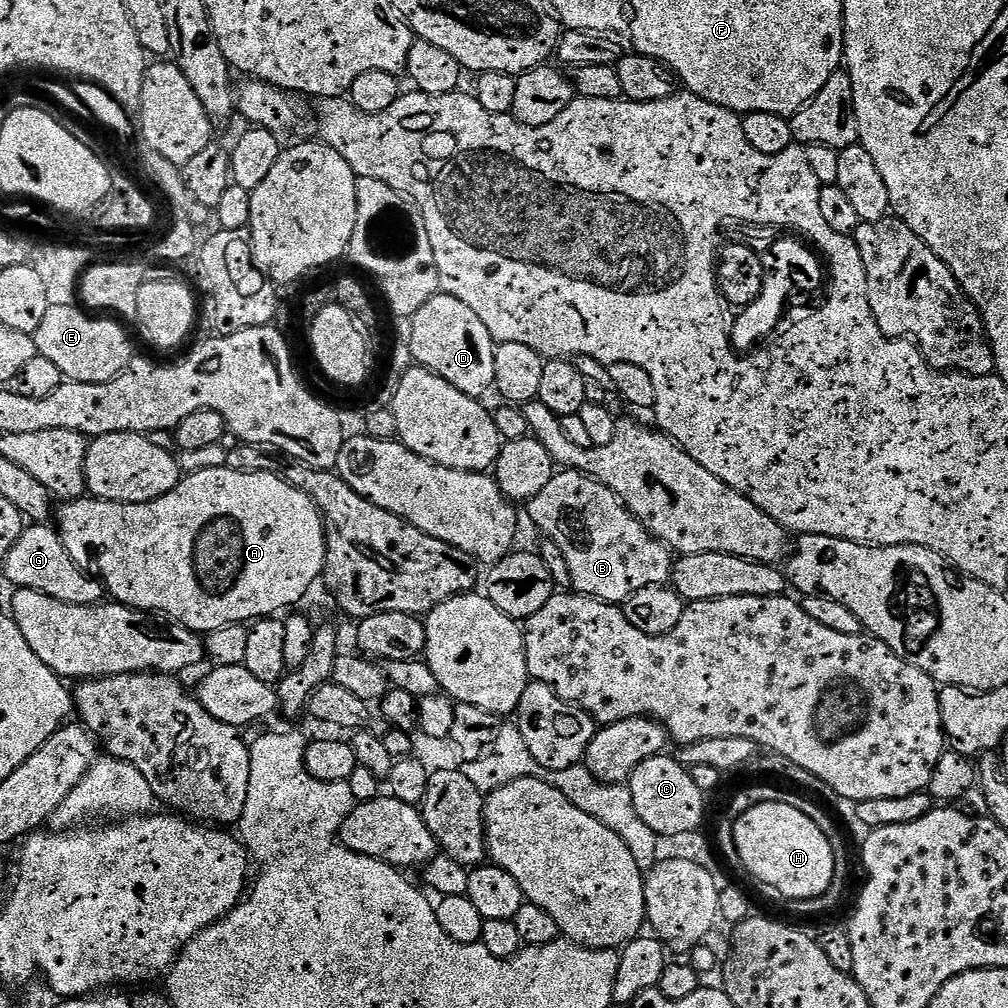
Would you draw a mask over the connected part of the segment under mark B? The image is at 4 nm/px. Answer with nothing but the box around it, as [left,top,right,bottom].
[526,471,673,606]

